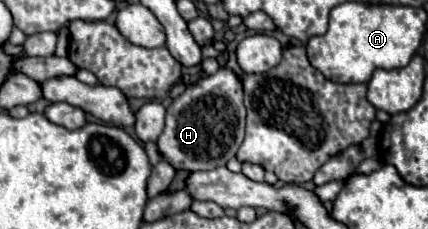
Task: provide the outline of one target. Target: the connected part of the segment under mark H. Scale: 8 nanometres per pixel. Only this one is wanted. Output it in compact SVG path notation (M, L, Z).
M220 68L216 74L188 86L186 92L185 88L184 83L179 82L170 91L171 98L178 98L168 106L166 126L156 142L158 152L176 170L194 172L226 166L244 142L246 108L242 100L242 82L232 70Z

